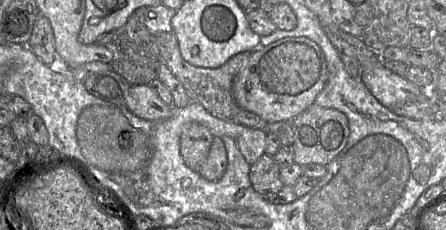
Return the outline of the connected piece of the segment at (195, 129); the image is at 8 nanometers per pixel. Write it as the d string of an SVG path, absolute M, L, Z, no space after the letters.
M191 122L184 125L180 135L180 153L185 164L199 173L214 136L204 125Z

